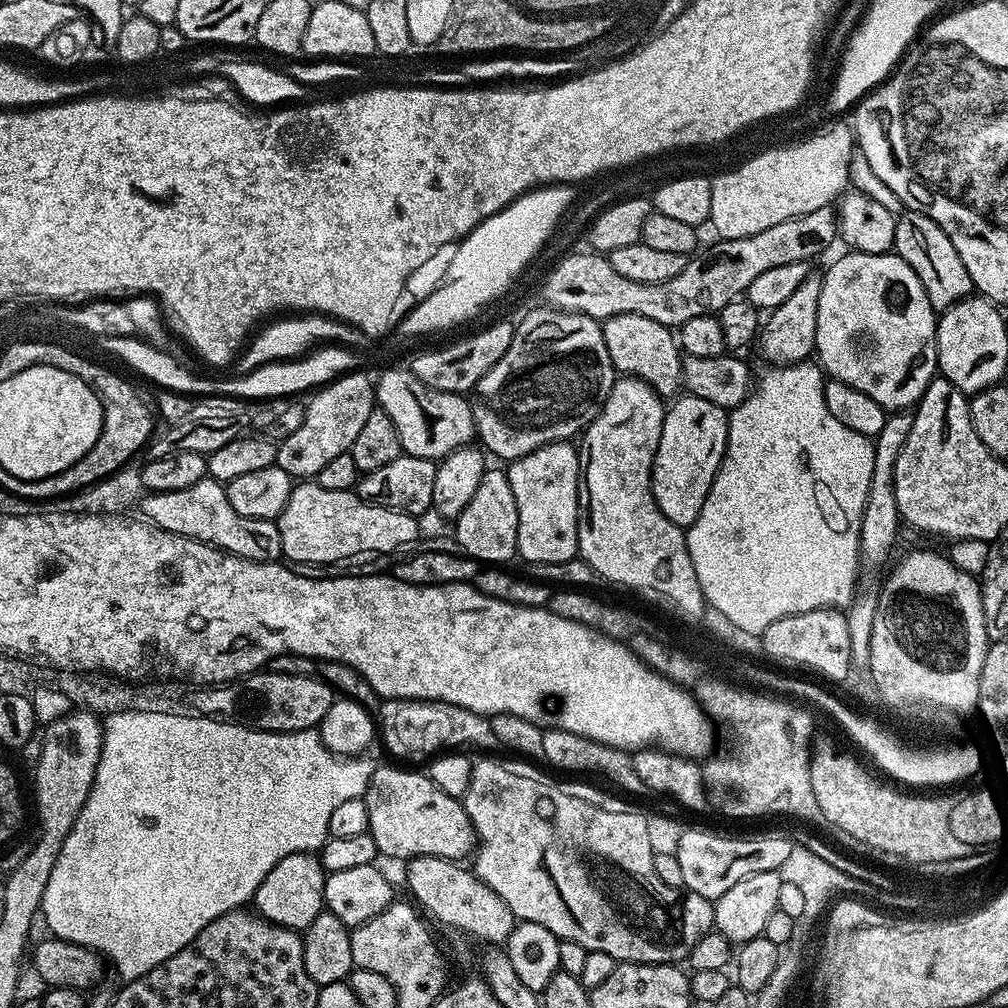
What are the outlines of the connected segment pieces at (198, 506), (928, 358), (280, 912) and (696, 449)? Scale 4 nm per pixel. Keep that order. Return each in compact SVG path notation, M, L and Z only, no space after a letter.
M205 478L190 488L177 492L157 491L156 496L145 495L146 513L154 518L159 525L181 529L197 537L218 540L228 551L236 548L244 552L245 557L258 559L261 562L276 562L285 551L285 541L282 539L282 528L276 520L256 520L243 516L234 508L228 497L225 485L213 478Z
M855 250L845 251L845 256L840 256L832 265L829 266L828 272L823 273L824 281L822 282L822 294L818 298L818 326L816 327L816 347L815 355L820 355L818 364L821 369L833 381L840 381L848 387L852 387L862 394L868 395L882 409L885 410L908 410L919 404L920 397L928 388L928 383L937 375L938 365L936 362L936 322L938 319L937 309L930 306L930 298L926 298L926 290L914 274L914 270L909 266L902 257L895 254L883 252L882 254L866 254Z
M296 852L278 862L278 866L260 884L252 900L255 909L265 919L277 926L297 930L310 924L312 926L323 912L327 890L328 872L321 857L312 852Z
M682 396L673 399L664 414L662 434L652 460L652 497L670 523L687 530L698 518L712 479L720 468L728 437L728 412L714 406L714 402L706 402L706 398Z

